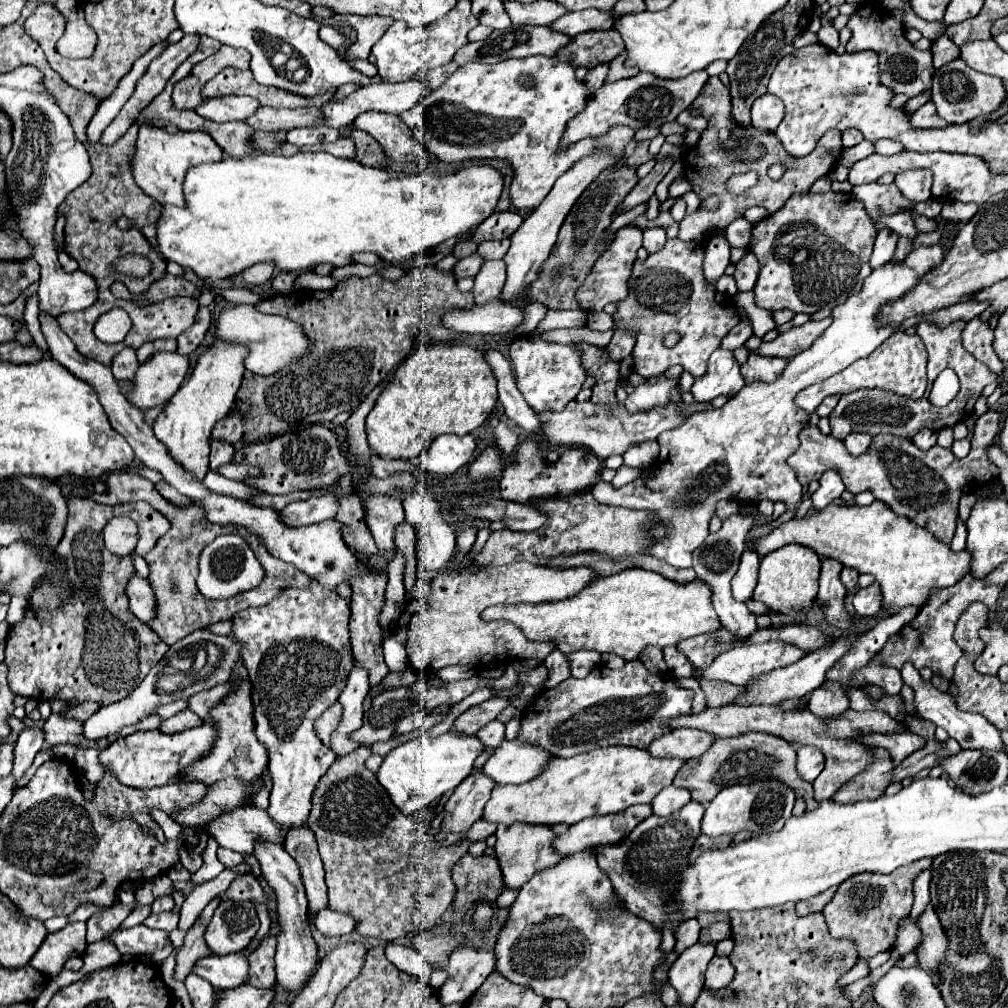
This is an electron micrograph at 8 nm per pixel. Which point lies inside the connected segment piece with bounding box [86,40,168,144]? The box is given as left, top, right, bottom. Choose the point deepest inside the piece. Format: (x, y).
(108, 110)

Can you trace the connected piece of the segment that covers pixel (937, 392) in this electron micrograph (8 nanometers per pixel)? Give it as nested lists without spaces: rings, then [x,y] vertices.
[[[942,370],[932,384],[928,400],[935,406],[944,407],[958,394],[958,376],[952,370]]]

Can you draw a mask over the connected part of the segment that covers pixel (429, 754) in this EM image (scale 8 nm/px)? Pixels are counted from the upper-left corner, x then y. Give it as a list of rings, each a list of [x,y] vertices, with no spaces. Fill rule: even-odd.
[[[446,732],[436,738],[422,734],[390,750],[376,776],[380,784],[388,790],[392,802],[404,814],[412,814],[424,810],[444,792],[454,790],[472,772],[472,764],[482,754],[482,750],[484,746],[474,734]]]

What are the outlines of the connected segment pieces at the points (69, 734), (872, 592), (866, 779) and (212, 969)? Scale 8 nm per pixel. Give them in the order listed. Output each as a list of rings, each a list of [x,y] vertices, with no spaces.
[[[50,714],[50,718],[44,722],[42,726],[44,730],[44,746],[52,748],[56,744],[70,744],[70,746],[82,746],[82,748],[96,748],[96,750],[104,750],[108,748],[108,744],[112,744],[118,736],[106,736],[106,738],[98,738],[98,740],[88,740],[84,736],[82,724],[76,720],[66,720],[60,714]]]
[[[876,582],[854,594],[854,608],[858,616],[874,616],[880,612],[880,588]]]
[[[876,760],[876,764],[868,766],[868,772],[860,772],[860,776],[854,776],[840,788],[832,800],[840,804],[850,804],[858,800],[870,800],[878,798],[884,788],[890,784],[890,770],[894,768],[892,760]]]
[[[242,952],[226,956],[212,954],[200,958],[192,972],[208,980],[214,988],[238,988],[248,980],[248,960]]]

